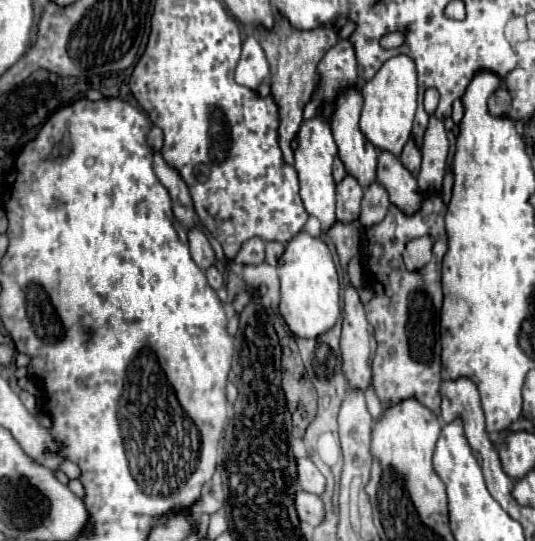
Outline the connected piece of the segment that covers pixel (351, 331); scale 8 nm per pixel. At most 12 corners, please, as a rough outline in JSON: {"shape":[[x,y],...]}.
{"shape":[[354,287],[344,291],[342,373],[350,389],[372,383],[374,329]]}

